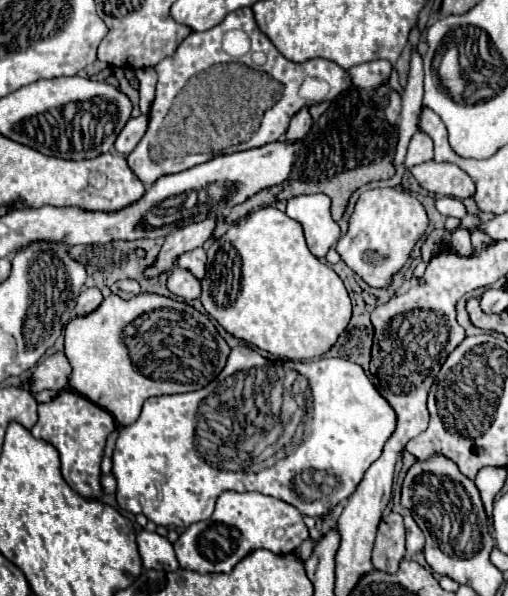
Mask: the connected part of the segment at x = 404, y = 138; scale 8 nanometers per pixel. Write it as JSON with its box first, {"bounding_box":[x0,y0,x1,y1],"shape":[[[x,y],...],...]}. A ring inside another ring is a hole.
{"bounding_box":[394,51,422,165],"shape":[[[414,51],[410,61],[410,73],[408,73],[408,85],[402,95],[402,113],[398,123],[398,143],[394,151],[394,165],[402,165],[406,157],[406,147],[412,139],[412,135],[418,131],[420,111],[422,111],[422,57]]]}

